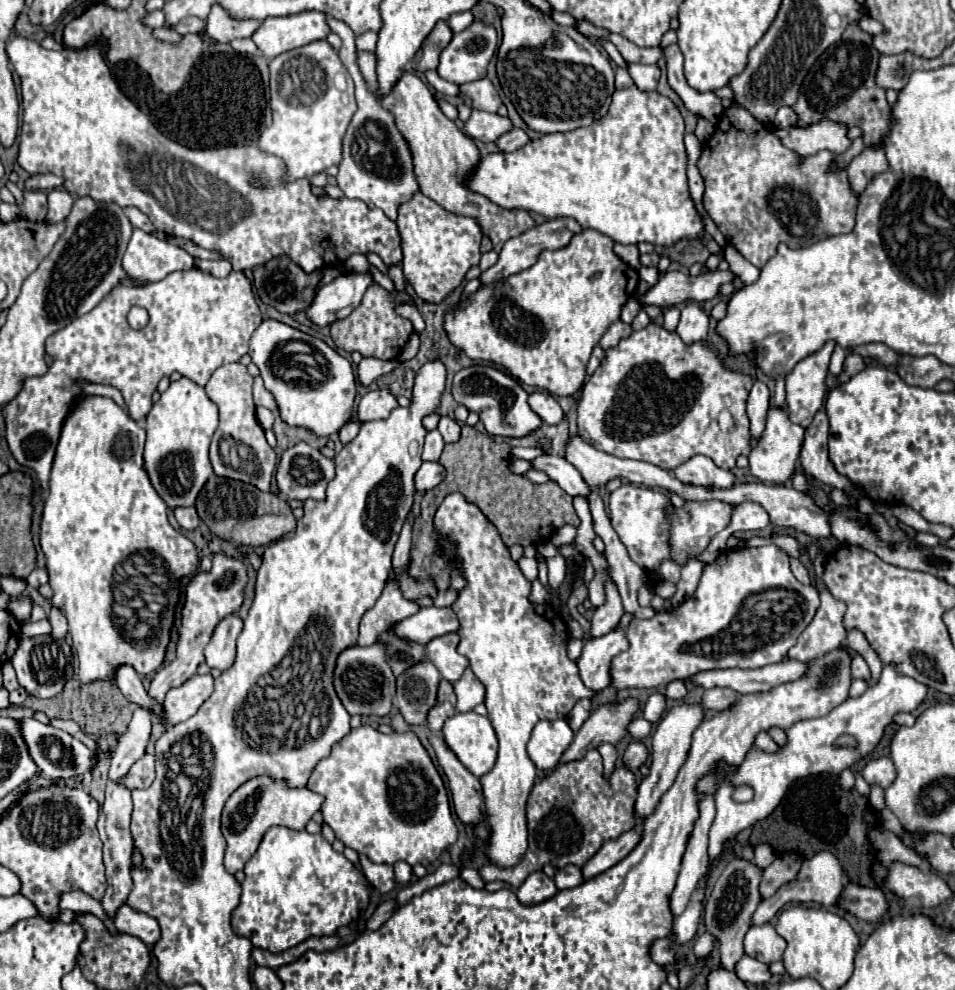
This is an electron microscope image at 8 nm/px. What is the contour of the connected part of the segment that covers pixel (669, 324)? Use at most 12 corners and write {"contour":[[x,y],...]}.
{"contour":[[678,307],[664,311],[664,329],[674,331],[680,319]]}

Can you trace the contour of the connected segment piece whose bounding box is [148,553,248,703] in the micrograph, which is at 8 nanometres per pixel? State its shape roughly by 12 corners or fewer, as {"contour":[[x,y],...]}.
{"contour":[[212,555],[186,585],[176,657],[148,695],[188,681],[216,625],[238,613],[248,585],[242,559]]}

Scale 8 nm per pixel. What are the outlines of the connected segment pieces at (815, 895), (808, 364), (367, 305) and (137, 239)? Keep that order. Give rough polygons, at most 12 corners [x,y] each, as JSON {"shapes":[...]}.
{"shapes":[[[832,853],[806,859],[796,881],[764,899],[752,925],[786,903],[836,905],[844,885]],[[836,343],[802,359],[786,377],[790,419],[812,423],[824,405]],[[370,285],[362,303],[330,329],[336,347],[396,359],[412,323],[396,299]],[[134,229],[120,285],[140,287],[172,271],[192,269],[194,257]]]}

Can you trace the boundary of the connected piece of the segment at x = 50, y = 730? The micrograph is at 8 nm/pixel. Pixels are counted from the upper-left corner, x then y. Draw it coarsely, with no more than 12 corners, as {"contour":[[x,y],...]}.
{"contour":[[36,719],[24,741],[48,779],[78,781],[96,751]]}

